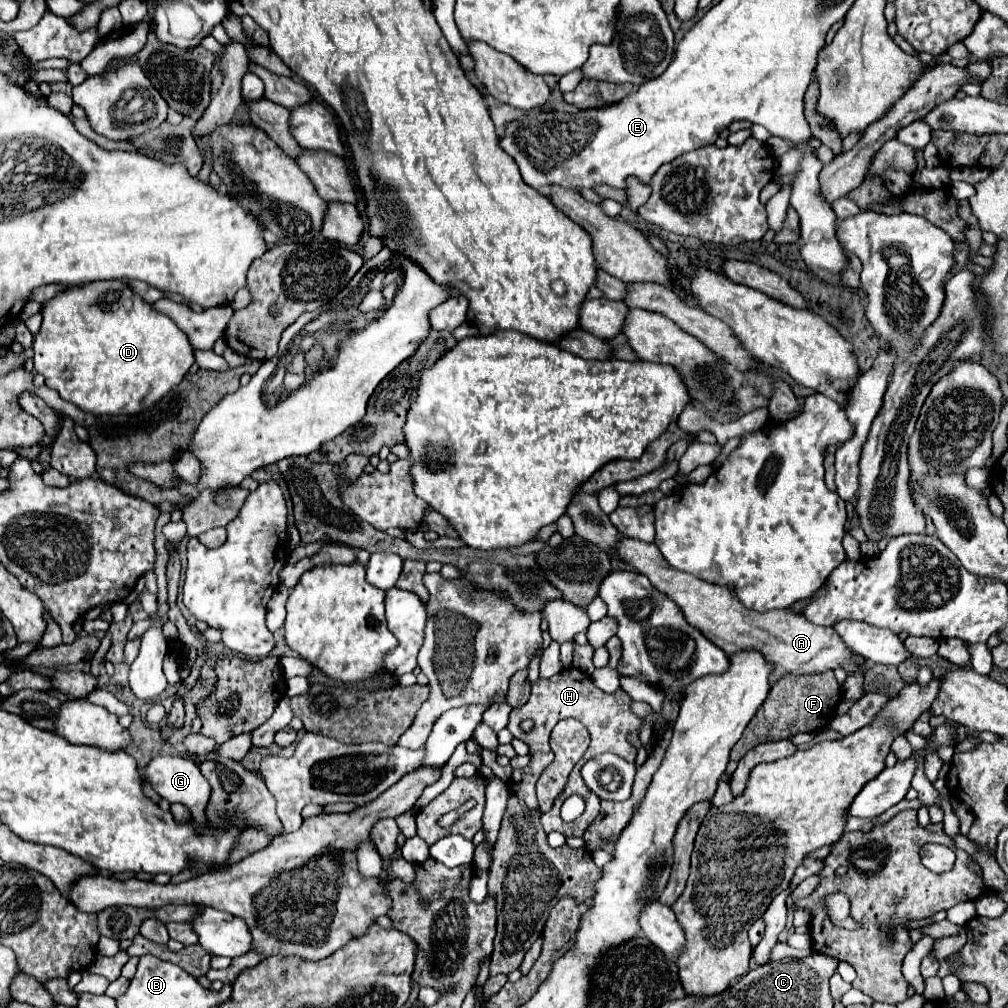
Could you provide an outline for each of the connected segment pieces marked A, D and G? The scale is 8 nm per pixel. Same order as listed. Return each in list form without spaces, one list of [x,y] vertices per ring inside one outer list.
[[[620,535],[612,551],[630,567],[634,567],[638,573],[646,575],[660,593],[668,595],[680,607],[686,621],[692,627],[696,627],[706,639],[710,639],[716,647],[720,647],[724,653],[734,653],[738,649],[758,649],[768,659],[772,659],[774,663],[774,675],[770,677],[772,685],[784,673],[812,675],[812,673],[822,673],[824,669],[836,669],[838,665],[844,665],[846,671],[850,673],[856,671],[860,665],[860,661],[856,661],[854,653],[848,651],[848,647],[842,643],[842,639],[836,635],[832,627],[818,627],[800,613],[750,611],[742,607],[738,599],[734,599],[734,593],[728,587],[706,583],[690,573],[670,567],[654,543],[644,543]]]
[[[104,281],[104,283],[90,283],[90,285],[82,285],[82,287],[72,287],[60,295],[56,295],[48,303],[44,303],[42,317],[44,317],[42,327],[34,335],[34,345],[32,345],[34,369],[46,377],[46,385],[50,389],[56,389],[62,399],[74,403],[76,407],[80,407],[82,411],[92,413],[92,415],[138,415],[138,413],[144,413],[144,411],[156,407],[162,401],[162,397],[166,393],[170,393],[182,381],[182,377],[188,373],[188,369],[194,365],[194,349],[188,343],[186,335],[178,329],[178,325],[170,317],[154,311],[148,303],[144,303],[136,293],[132,293],[126,287],[124,281]]]
[[[172,755],[156,757],[156,759],[150,761],[150,765],[142,773],[142,777],[146,777],[154,785],[154,789],[158,791],[160,797],[168,799],[170,803],[182,803],[182,805],[186,805],[190,809],[190,813],[192,813],[192,818],[198,819],[198,823],[204,825],[202,813],[204,813],[204,809],[206,809],[206,805],[210,801],[210,783],[202,775],[198,763],[194,763],[188,757],[180,757],[180,755],[176,755],[176,757],[172,757]]]

